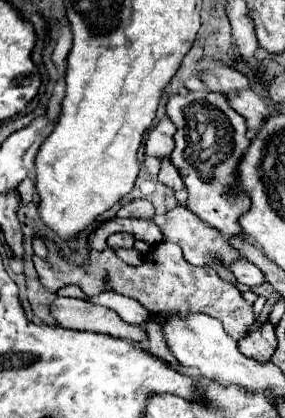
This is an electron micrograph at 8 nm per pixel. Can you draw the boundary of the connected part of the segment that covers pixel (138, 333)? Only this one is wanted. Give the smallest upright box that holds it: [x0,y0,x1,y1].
[50,297,146,341]

